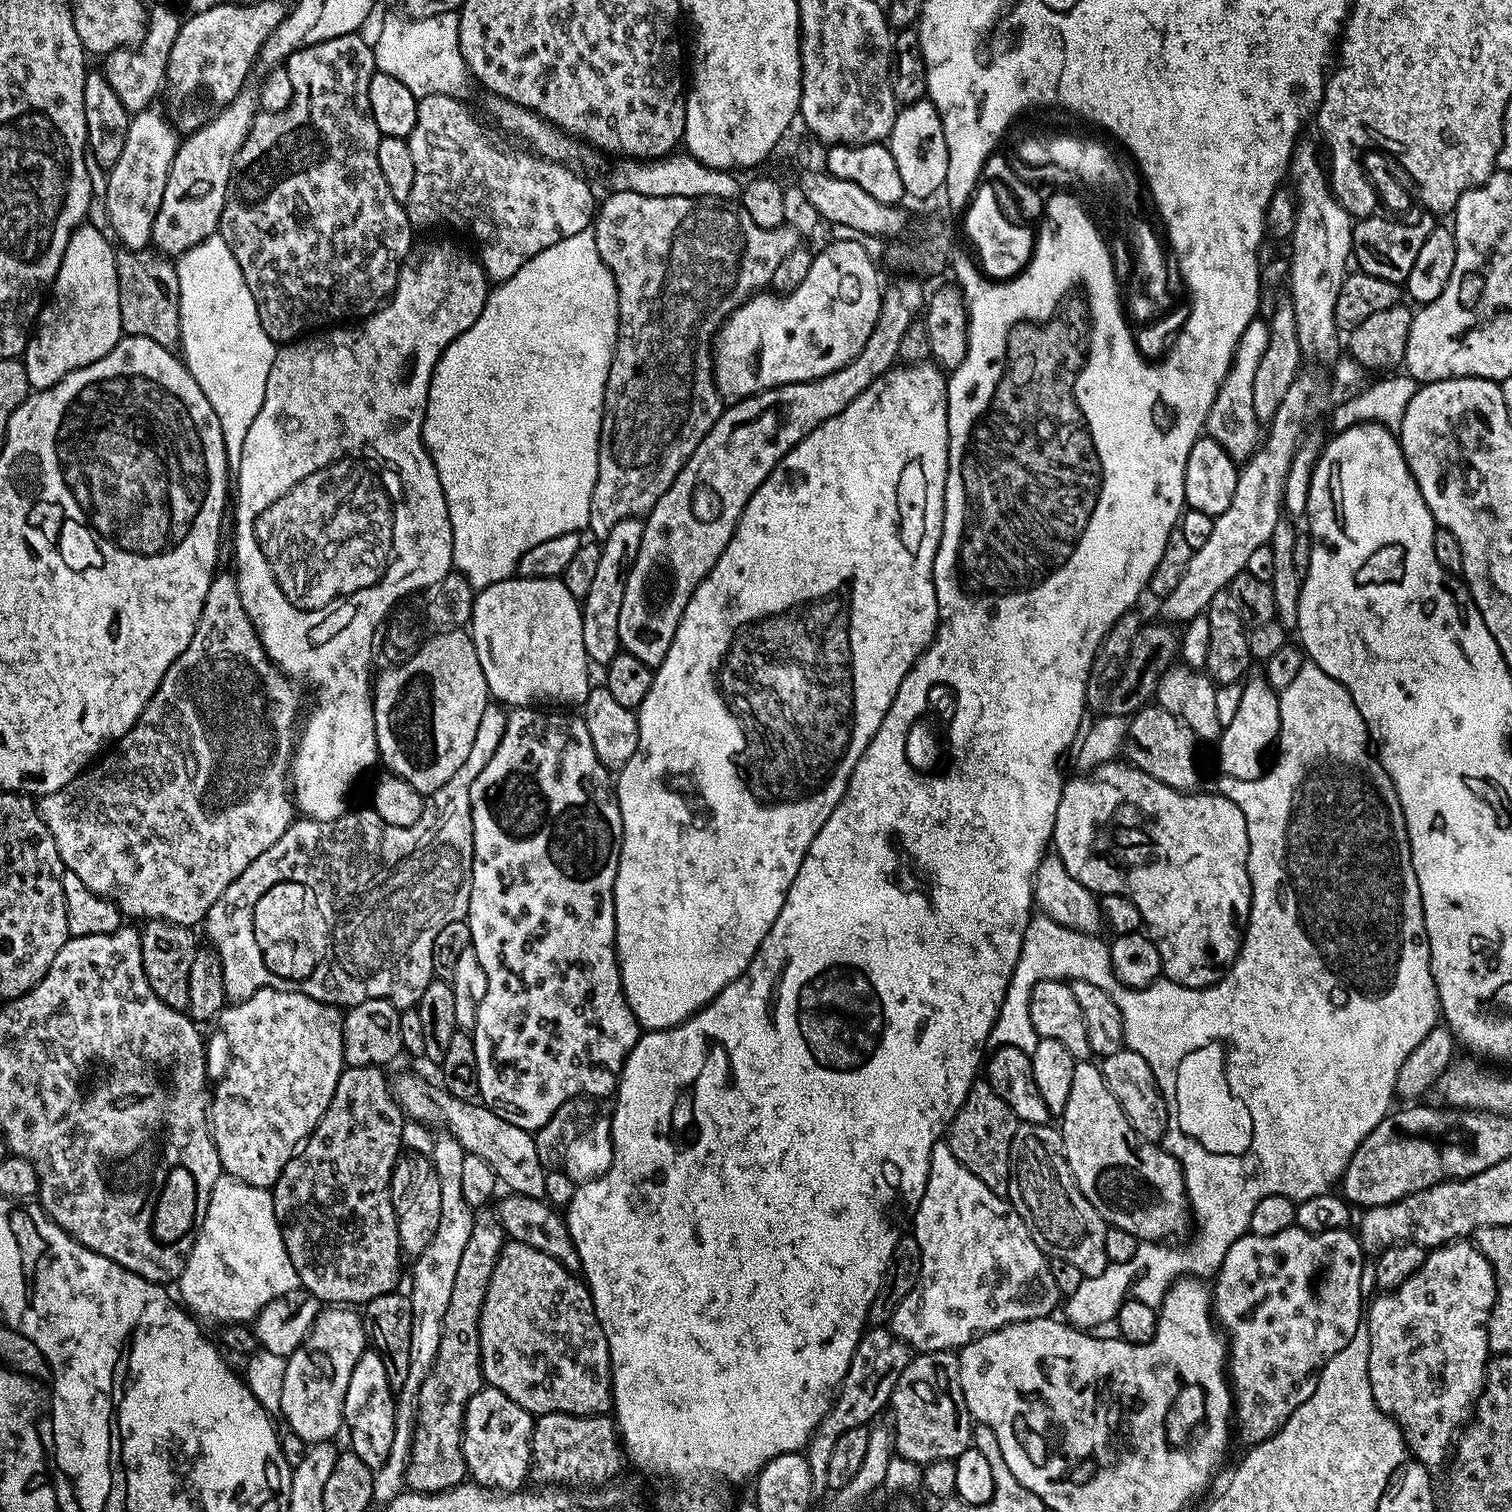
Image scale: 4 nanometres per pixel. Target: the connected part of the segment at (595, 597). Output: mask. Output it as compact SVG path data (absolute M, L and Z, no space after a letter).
M633 518L618 522L600 544L598 571L590 585L590 594L582 602L582 642L593 665L606 666L622 651L618 638L618 613L622 610L622 594L626 594L628 569L638 558L638 546L644 533L644 520Z

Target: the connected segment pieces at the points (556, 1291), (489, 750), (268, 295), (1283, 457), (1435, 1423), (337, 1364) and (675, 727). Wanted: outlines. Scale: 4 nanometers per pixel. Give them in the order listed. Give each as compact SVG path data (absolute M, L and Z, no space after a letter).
M508 1240L500 1251L480 1319L482 1370L487 1387L502 1390L533 1417L546 1414L602 1416L612 1411L612 1367L606 1334L596 1317L588 1286L579 1275L563 1268L550 1254Z
M492 702L486 710L482 710L482 719L478 721L478 731L474 734L474 746L470 746L470 755L462 766L458 766L458 774L450 778L437 792L427 797L422 814L414 826L390 826L378 818L371 809L349 810L344 813L352 824L362 826L368 842L380 850L388 860L388 870L384 870L382 878L382 906L362 906L362 920L358 920L358 928L348 928L348 896L340 898L340 888L346 892L346 886L318 886L314 888L318 900L318 912L326 924L326 946L322 948L318 960L302 960L302 970L293 978L291 987L295 991L306 994L323 1004L334 1004L347 1010L367 1000L388 1000L401 1010L415 1009L419 1005L422 994L426 994L426 986L434 979L432 975L432 959L434 958L434 938L446 926L446 922L463 920L468 915L470 906L470 886L472 885L472 859L474 858L474 834L472 833L472 807L470 806L470 786L490 758L494 758L494 750L498 750L498 742L502 742L502 734L506 734L508 712L499 703Z
M351 32L342 38L323 40L287 57L286 67L290 82L294 86L290 106L281 112L257 111L246 142L236 155L232 167L232 183L228 186L228 197L222 210L218 234L228 243L234 258L238 258L238 266L246 278L246 286L250 286L250 294L254 294L262 330L273 342L291 342L313 330L327 329L337 322L356 322L365 316L371 316L391 297L398 282L400 267L414 248L414 229L408 221L407 207L396 200L394 194L390 194L390 186L386 186L386 178L382 178L382 169L378 167L378 142L381 134L370 110L368 93L370 78L373 72L377 71L377 67L373 45L362 37L363 35Z
M1341 357L1332 367L1334 374L1331 378L1320 372L1302 370L1290 384L1290 389L1286 390L1277 413L1268 422L1267 436L1265 433L1261 446L1237 473L1234 496L1229 506L1222 515L1214 518L1214 529L1209 541L1193 551L1178 586L1161 599L1160 612L1165 621L1185 624L1203 615L1219 597L1218 592L1221 593L1234 577L1245 571L1252 551L1271 541L1274 527L1282 518L1285 478L1293 454L1305 433L1304 424L1356 396L1365 383L1365 369L1352 357Z
M1461 1238L1452 1241L1451 1244L1441 1244L1439 1248L1429 1251L1426 1262L1422 1264L1415 1274L1402 1282L1393 1292L1381 1291L1376 1301L1369 1303L1366 1308L1366 1323L1370 1334L1370 1358L1368 1359L1368 1377L1370 1378L1370 1390L1378 1407L1400 1428L1404 1436L1404 1444L1409 1453L1419 1464L1425 1464L1429 1470L1443 1469L1450 1456L1450 1449L1457 1439L1458 1433L1468 1423L1473 1411L1476 1399L1484 1388L1484 1376L1488 1373L1490 1353L1488 1350L1488 1319L1492 1313L1492 1307L1496 1301L1496 1275L1490 1266L1490 1262L1476 1247L1475 1243Z
M328 1306L316 1315L303 1344L286 1358L279 1415L284 1416L291 1435L311 1446L332 1440L335 1432L341 1431L346 1386L350 1386L350 1374L354 1374L358 1358L362 1358L369 1344L359 1311L348 1306Z
M932 362L893 366L886 374L882 374L875 380L865 392L858 394L858 398L854 398L854 402L850 402L850 406L846 406L846 410L842 410L842 414L822 421L813 432L806 434L806 438L802 438L802 442L794 445L780 459L778 466L774 466L774 470L764 479L762 486L758 486L758 490L754 490L750 502L746 502L746 506L738 518L738 526L734 530L726 550L722 550L722 554L718 558L718 562L714 562L710 574L706 574L706 578L694 590L690 602L686 602L686 610L682 614L682 622L678 622L674 642L670 646L670 650L666 650L666 658L654 669L650 694L646 694L646 698L641 702L638 709L640 721L638 750L634 750L634 758L630 758L630 762L626 762L626 766L619 769L614 780L614 791L622 814L622 830L624 831L620 843L618 874L614 882L616 960L620 964L620 981L622 982L624 997L634 1014L634 1018L640 1023L641 1029L660 1032L663 1028L678 1026L682 1021L690 1019L698 1009L707 1006L722 989L730 986L730 982L737 980L748 969L758 946L762 946L762 938L766 938L766 934L770 934L770 926L774 926L774 918L778 918L778 914L786 902L786 894L798 874L798 866L802 866L802 862L810 850L810 842L814 842L818 830L822 830L822 826L826 826L826 818L830 818L830 814L834 814L838 802L844 797L844 791L848 788L850 774L854 770L854 766L858 766L866 746L870 746L878 726L882 726L882 722L886 718L886 710L890 710L890 706L894 702L894 694L898 694L898 686L902 686L902 678L906 678L908 671L916 665L917 658L932 644L932 639L936 636L936 628L940 625L940 607L938 606L932 575L934 574L934 554L938 550L938 542L942 538L947 469L948 382L945 373Z

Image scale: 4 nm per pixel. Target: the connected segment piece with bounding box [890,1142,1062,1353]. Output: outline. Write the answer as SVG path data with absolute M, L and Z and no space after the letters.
M946 1142L936 1144L930 1154L930 1174L926 1182L926 1190L922 1194L922 1202L916 1208L914 1228L915 1224L914 1235L922 1250L922 1270L918 1274L918 1282L914 1286L914 1290L910 1290L910 1294L906 1294L906 1298L902 1298L898 1310L892 1316L890 1331L897 1340L903 1340L909 1348L917 1353L959 1350L965 1344L969 1344L971 1340L977 1340L985 1332L993 1332L1014 1322L1026 1322L1043 1316L1051 1317L1055 1313L1052 1312L1055 1308L1057 1311L1062 1297L1058 1286L1054 1286L1054 1274L1050 1274L1049 1257L1044 1249L1038 1247L1034 1238L1030 1238L1030 1230L1026 1230L1026 1222L1022 1222L1022 1218L1014 1211L1011 1203L1005 1197L994 1194L994 1190L990 1190L990 1186L986 1186L986 1182L978 1182L978 1178L974 1178L974 1174L970 1174L970 1170L966 1170L966 1166L962 1166L962 1162L958 1162L958 1158L954 1158L950 1146Z

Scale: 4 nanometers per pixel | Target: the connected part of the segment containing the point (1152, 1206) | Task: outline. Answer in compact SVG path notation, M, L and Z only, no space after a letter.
M1076 1063L1074 1079L1070 1085L1070 1098L1059 1120L1064 1157L1074 1174L1078 1190L1086 1194L1105 1224L1130 1230L1130 1234L1134 1234L1141 1242L1164 1242L1172 1238L1168 1236L1180 1236L1184 1231L1189 1231L1190 1205L1184 1171L1167 1148L1151 1140L1144 1140L1132 1129L1122 1106L1118 1106L1118 1098L1110 1094L1110 1086L1106 1086L1106 1078L1100 1072L1099 1063Z

